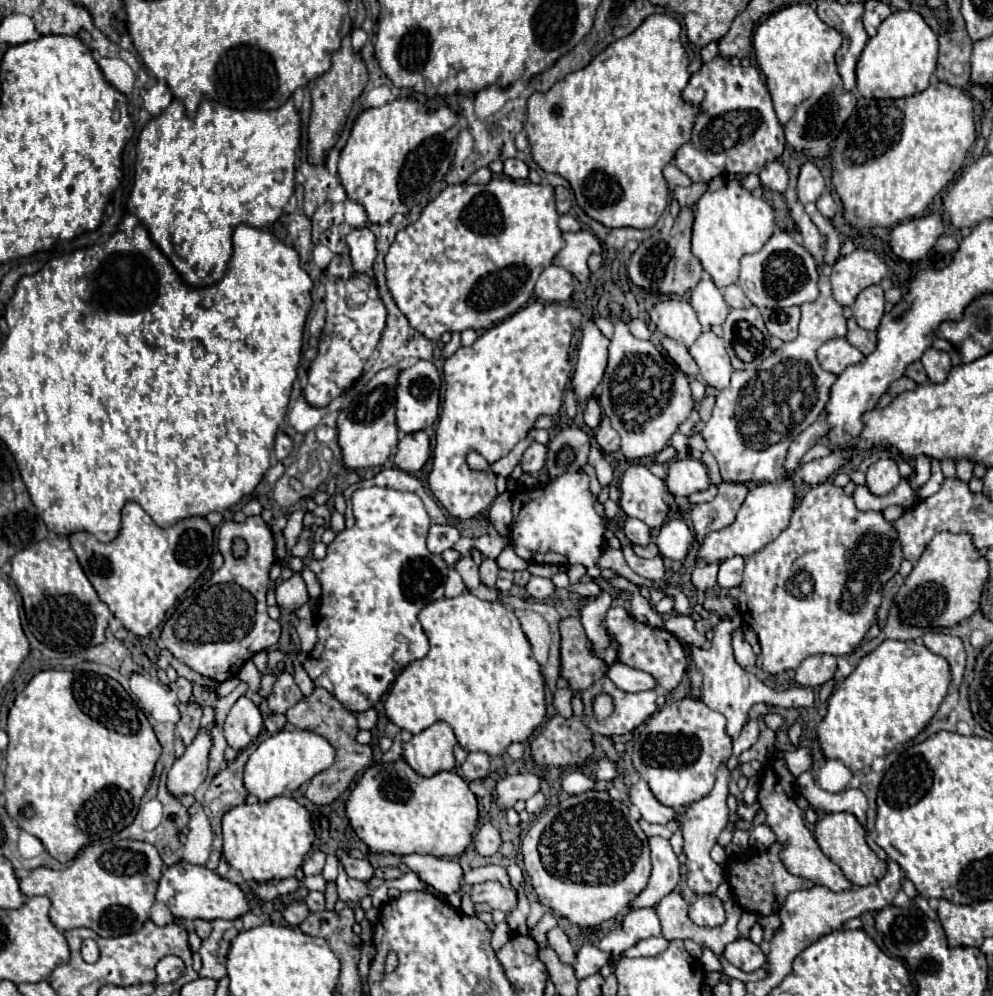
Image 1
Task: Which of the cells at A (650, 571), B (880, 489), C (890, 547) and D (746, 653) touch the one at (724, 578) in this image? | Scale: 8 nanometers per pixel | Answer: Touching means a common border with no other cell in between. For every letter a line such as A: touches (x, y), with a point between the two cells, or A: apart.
A: apart
B: apart
C: touches (742, 572)
D: apart

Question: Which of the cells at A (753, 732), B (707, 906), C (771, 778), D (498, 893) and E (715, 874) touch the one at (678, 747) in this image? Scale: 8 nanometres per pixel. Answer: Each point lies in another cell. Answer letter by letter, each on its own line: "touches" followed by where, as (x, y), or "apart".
A: touches (731, 749)
B: apart
C: apart
D: apart
E: touches (708, 793)

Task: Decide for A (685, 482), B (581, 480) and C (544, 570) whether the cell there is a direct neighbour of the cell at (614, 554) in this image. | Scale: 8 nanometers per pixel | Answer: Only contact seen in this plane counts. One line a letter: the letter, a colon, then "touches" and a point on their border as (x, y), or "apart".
A: apart
B: touches (600, 555)
C: apart

